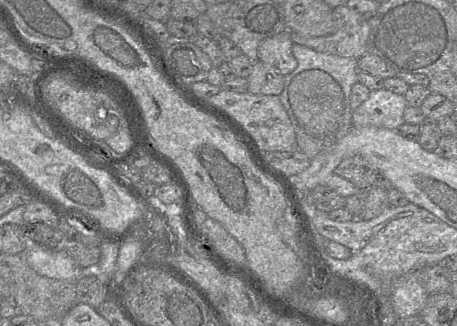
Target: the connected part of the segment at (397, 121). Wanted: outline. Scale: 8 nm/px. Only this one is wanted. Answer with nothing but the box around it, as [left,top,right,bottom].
[352,88,407,130]

